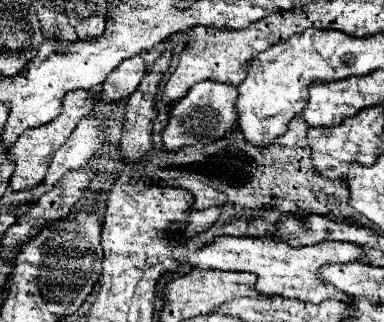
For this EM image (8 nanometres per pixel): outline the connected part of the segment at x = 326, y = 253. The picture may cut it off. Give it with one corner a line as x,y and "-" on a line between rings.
220,236
212,244
196,250
188,262
200,270
228,270
228,272
254,272
258,274
256,290
262,294
274,294
284,298
296,298
312,304
320,304
326,298
350,300
346,294
334,286
322,284
318,280
318,270
326,264
348,264
356,262
362,256
362,248
348,242
320,242
314,246
292,248
284,242
272,238
232,238

